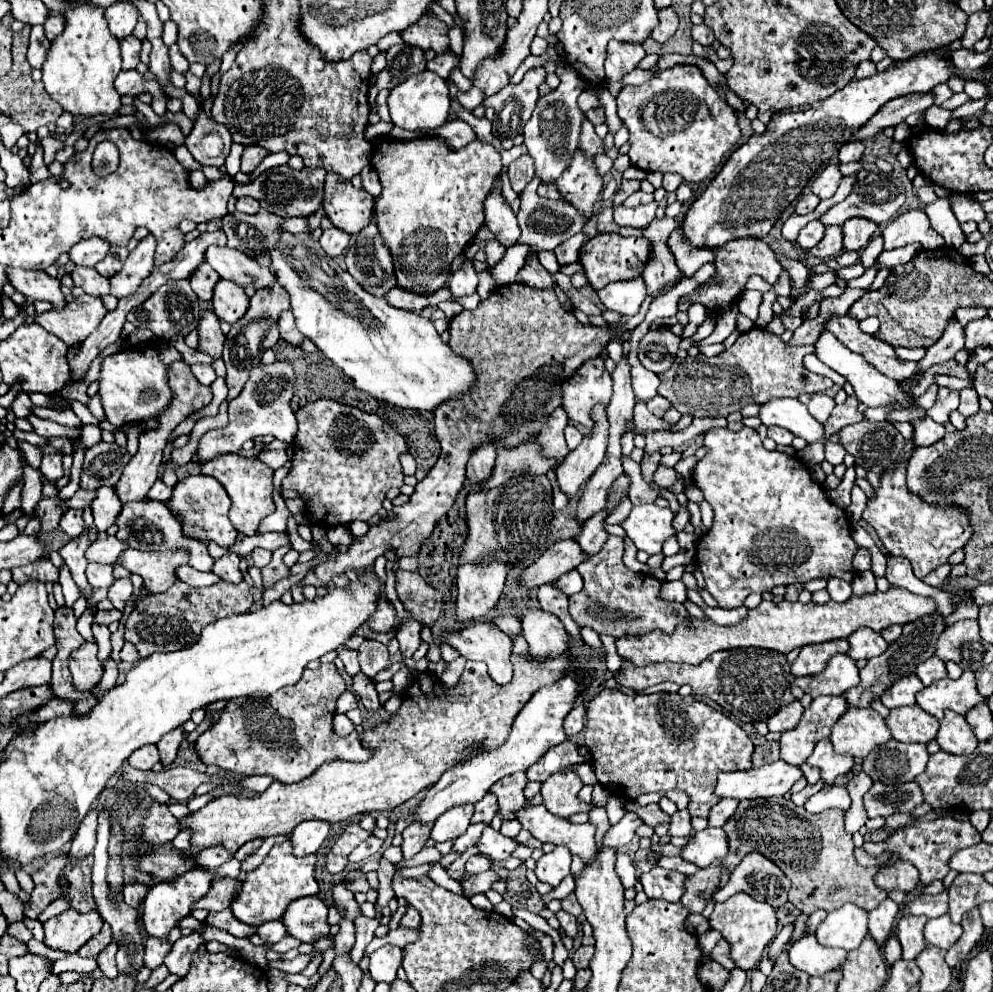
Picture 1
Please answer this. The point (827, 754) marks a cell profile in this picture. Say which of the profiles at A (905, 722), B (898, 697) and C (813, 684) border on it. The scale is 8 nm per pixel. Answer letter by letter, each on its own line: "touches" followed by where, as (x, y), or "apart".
A: apart
B: apart
C: apart

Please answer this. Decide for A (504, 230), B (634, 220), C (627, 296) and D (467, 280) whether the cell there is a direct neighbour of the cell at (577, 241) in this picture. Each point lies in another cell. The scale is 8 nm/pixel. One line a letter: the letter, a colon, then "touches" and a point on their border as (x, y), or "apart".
A: apart
B: apart
C: apart
D: apart

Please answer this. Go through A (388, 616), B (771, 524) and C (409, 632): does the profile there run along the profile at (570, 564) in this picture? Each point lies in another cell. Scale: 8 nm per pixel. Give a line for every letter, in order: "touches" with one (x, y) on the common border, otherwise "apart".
A: apart
B: apart
C: apart

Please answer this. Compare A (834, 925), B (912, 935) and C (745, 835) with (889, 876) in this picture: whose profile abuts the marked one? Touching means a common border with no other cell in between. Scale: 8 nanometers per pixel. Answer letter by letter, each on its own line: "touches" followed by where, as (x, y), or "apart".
A: apart
B: apart
C: touches (877, 885)

